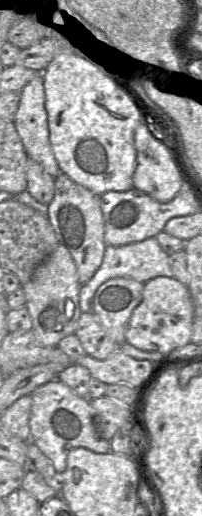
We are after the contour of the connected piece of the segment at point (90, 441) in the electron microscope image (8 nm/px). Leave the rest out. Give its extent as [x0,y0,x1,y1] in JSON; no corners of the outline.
[30,379,111,474]

